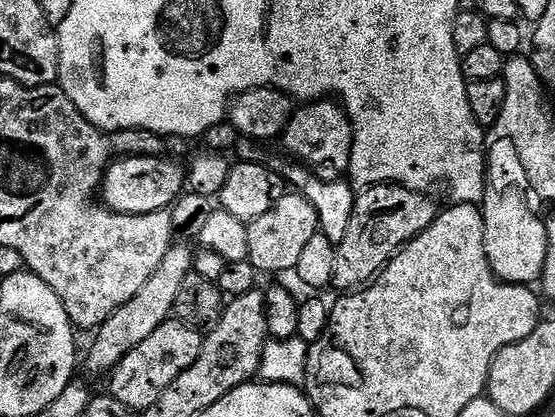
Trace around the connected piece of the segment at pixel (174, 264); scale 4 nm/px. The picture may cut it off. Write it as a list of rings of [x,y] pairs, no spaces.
[[[173,244],[153,277],[149,278],[145,286],[129,302],[119,307],[94,333],[95,340],[85,358],[85,366],[89,373],[106,375],[114,371],[116,365],[124,360],[125,354],[139,346],[157,330],[157,327],[172,317],[177,293],[193,267],[194,251]]]

